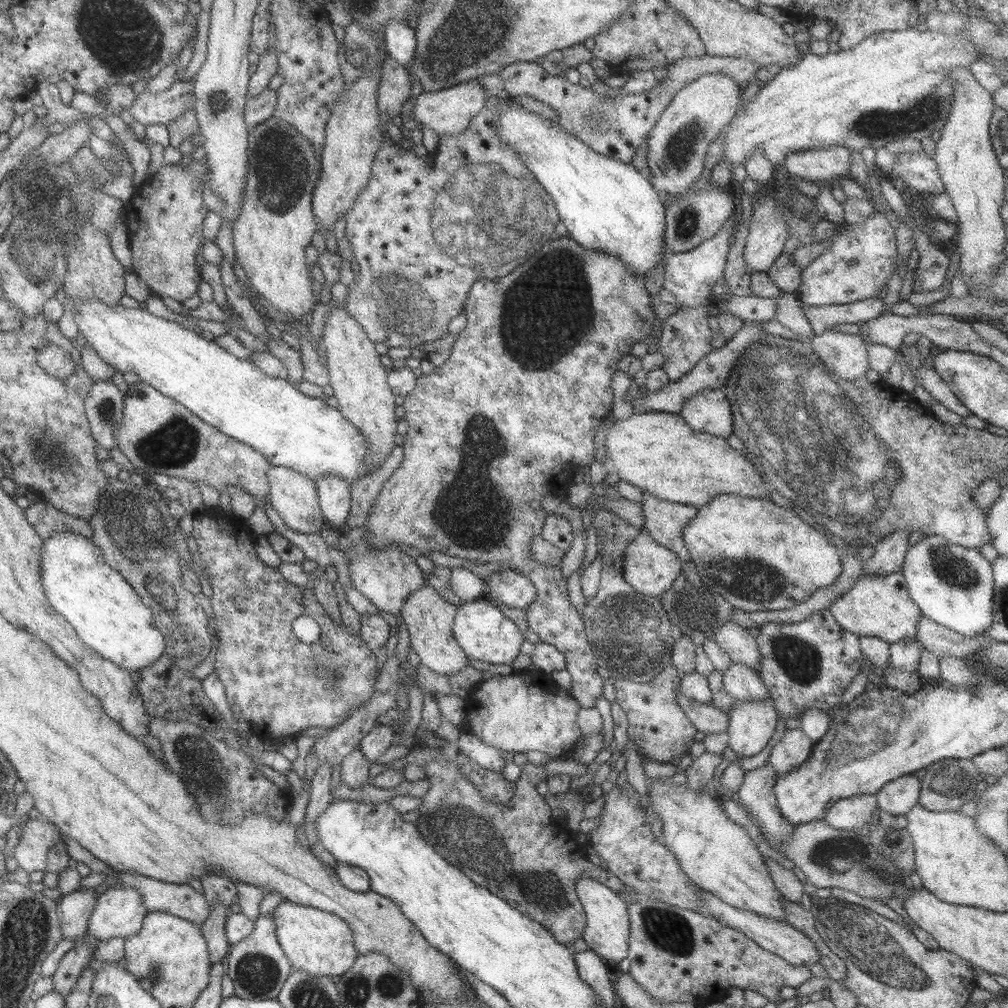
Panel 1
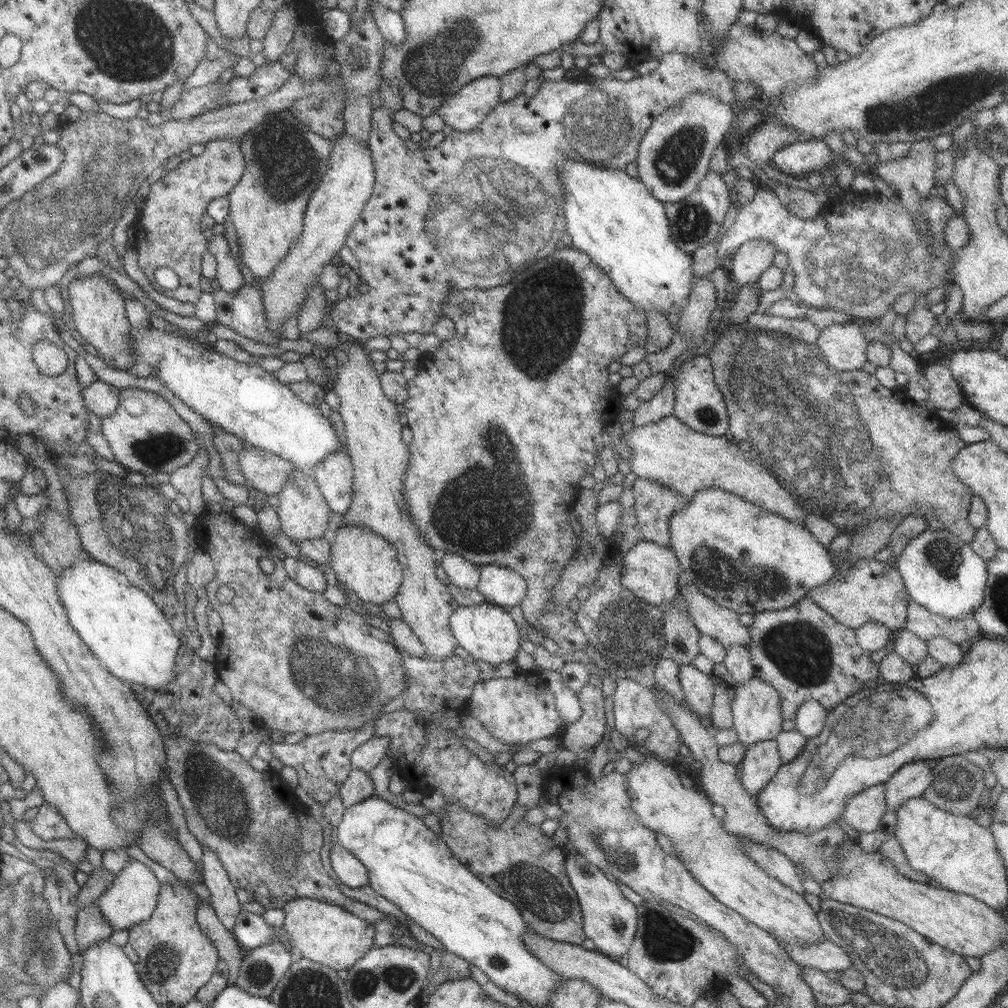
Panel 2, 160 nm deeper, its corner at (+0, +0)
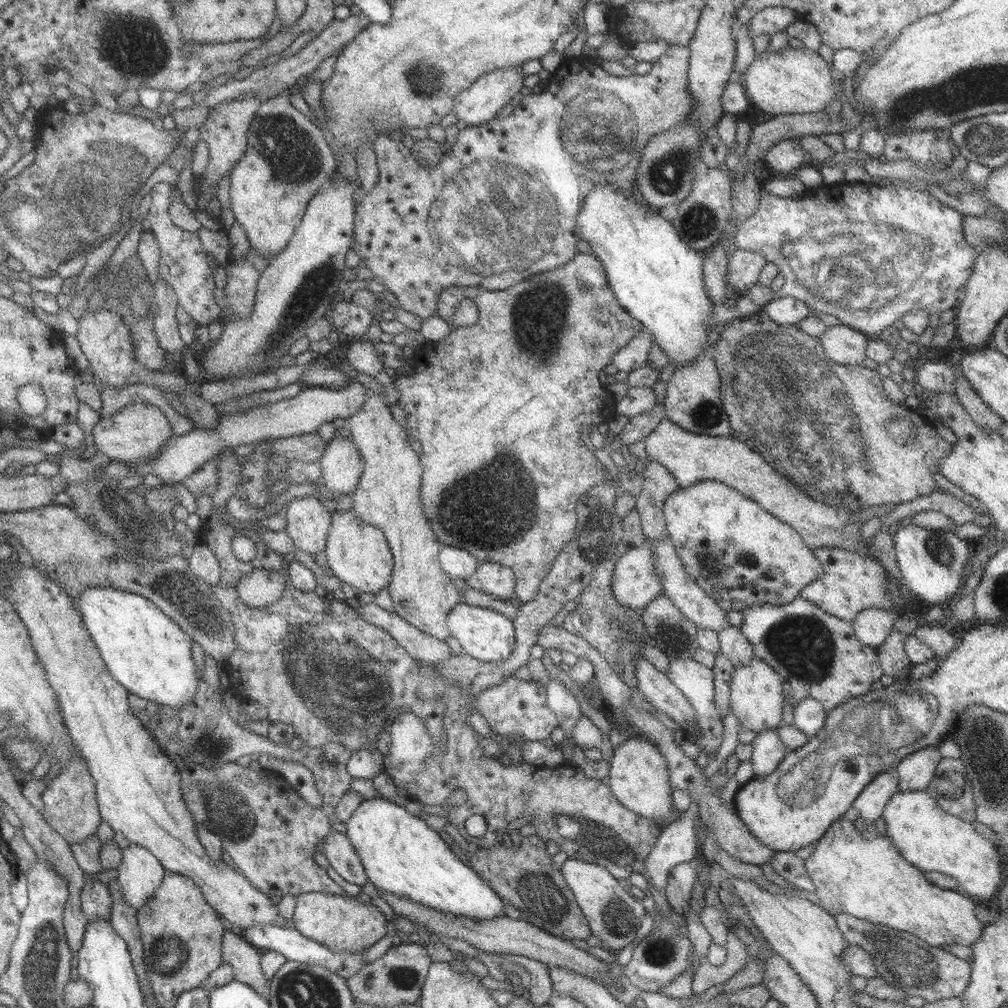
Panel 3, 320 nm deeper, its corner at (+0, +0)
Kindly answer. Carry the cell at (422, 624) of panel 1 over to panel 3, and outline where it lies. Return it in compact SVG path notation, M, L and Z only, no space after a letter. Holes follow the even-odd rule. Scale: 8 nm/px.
M369 391L369 395L367 396L367 401L365 405L356 413L348 416L347 420L347 428L350 430L350 438L356 446L358 446L358 452L363 456L365 460L364 470L362 471L360 482L357 485L357 489L354 492L354 507L352 510L356 513L358 518L369 522L379 528L386 537L388 541L389 547L391 548L393 557L394 557L394 568L391 576L390 584L388 586L388 590L394 605L394 612L401 616L408 624L411 624L413 627L419 628L422 632L426 634L434 636L434 638L440 640L440 642L446 642L449 636L451 636L450 629L447 627L447 618L450 611L462 601L462 596L457 589L457 586L453 583L453 577L450 576L440 564L438 560L438 553L443 545L436 536L436 533L432 530L432 525L430 524L430 519L426 516L424 505L421 501L421 486L422 486L422 473L423 473L423 464L421 463L420 456L416 451L412 449L410 442L408 441L409 432L405 427L403 428L395 419L392 417L392 413L390 413L390 405L384 403L382 399L380 399L379 395Z

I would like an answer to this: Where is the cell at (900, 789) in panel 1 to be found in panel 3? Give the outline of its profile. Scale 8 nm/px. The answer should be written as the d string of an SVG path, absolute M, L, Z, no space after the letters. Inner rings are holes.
M936 745L925 746L908 756L898 764L898 792L906 790L925 790L932 782L939 762L943 759Z

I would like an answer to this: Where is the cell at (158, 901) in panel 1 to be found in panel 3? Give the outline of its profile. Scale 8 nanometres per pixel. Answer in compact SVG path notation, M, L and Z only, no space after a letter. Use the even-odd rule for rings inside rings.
M226 930L222 943L223 959L233 966L235 979L253 988L268 999L269 981L261 969L261 950L250 944L243 936Z

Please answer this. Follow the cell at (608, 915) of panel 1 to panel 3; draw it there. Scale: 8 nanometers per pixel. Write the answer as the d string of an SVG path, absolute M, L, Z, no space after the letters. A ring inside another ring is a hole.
M568 856L561 871L587 918L592 936L602 939L603 948L617 953L637 940L636 934L646 914L645 908L642 901L624 889L606 867Z

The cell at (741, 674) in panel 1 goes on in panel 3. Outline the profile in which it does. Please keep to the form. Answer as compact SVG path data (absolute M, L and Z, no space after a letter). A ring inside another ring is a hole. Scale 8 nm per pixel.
M728 623L717 635L721 643L721 654L734 663L735 668L746 666L754 658L753 646L738 626Z

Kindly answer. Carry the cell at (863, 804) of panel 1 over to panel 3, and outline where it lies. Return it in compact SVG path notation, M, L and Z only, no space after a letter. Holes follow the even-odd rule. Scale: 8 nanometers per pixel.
M897 766L881 772L862 790L852 805L857 808L860 817L868 822L871 829L874 821L880 818L886 803L898 792L898 774Z

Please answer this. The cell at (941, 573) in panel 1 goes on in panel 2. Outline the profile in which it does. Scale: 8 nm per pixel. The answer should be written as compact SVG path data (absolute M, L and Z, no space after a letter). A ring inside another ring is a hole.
M926 529L909 540L897 560L912 601L936 614L961 619L973 614L983 599L988 571L984 561L968 543L946 529Z

